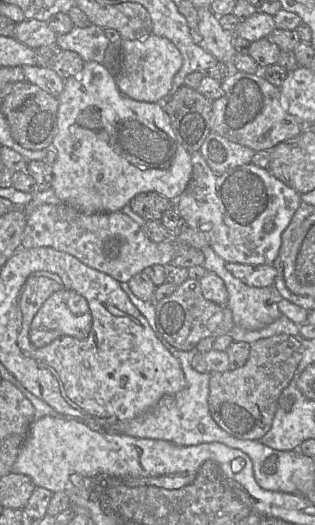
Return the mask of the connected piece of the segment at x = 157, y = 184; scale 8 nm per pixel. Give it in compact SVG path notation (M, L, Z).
M94 61L85 62L83 69L78 74L64 80L63 91L57 98L57 133L51 144L56 151L57 158L52 164L53 180L51 182L51 188L61 203L68 204L85 214L96 214L121 211L125 205L129 205L130 200L136 195L148 191L157 192L172 201L177 201L191 178L191 154L178 142L171 127L168 115L158 103L140 102L123 96L117 88L115 76L113 76L102 64Z

